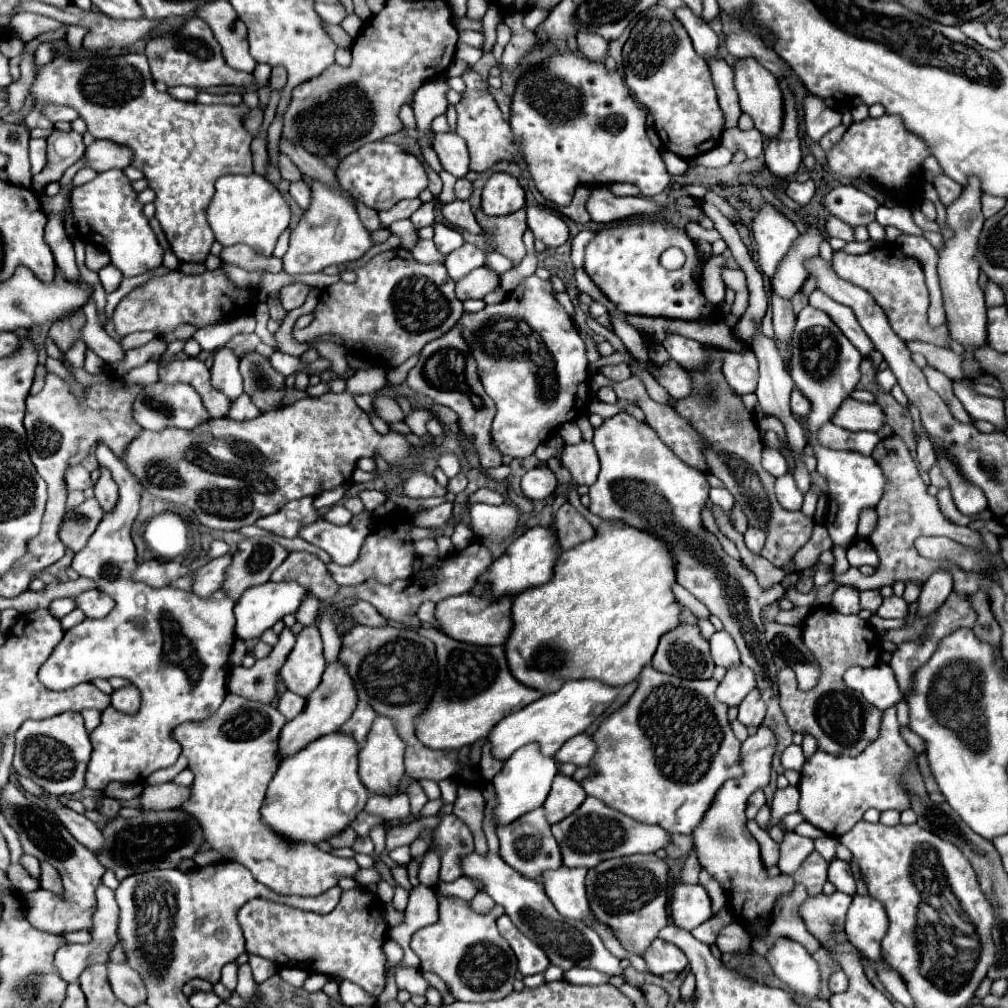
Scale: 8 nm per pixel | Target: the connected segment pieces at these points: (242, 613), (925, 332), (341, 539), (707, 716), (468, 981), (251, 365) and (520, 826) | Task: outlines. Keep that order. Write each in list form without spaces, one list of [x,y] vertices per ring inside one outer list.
[[[267,582],[263,586],[255,586],[243,594],[243,598],[235,604],[235,634],[241,640],[259,638],[265,630],[269,630],[275,622],[279,622],[285,614],[295,614],[301,602],[309,596],[309,588],[301,586],[299,582]]]
[[[883,244],[861,256],[833,252],[833,270],[843,280],[849,280],[851,284],[861,286],[875,298],[875,302],[885,310],[891,328],[901,340],[905,342],[921,340],[921,342],[931,342],[947,348],[947,328],[945,326],[931,328],[927,322],[929,292],[925,286],[923,268],[915,258],[903,254],[903,250],[897,244]]]
[[[363,510],[345,526],[335,526],[325,518],[319,518],[315,526],[307,526],[307,530],[303,530],[301,538],[325,550],[333,562],[349,566],[357,560],[363,538],[371,532],[371,516],[371,512]]]
[[[651,666],[643,668],[641,684],[631,700],[605,718],[599,730],[593,734],[597,742],[597,754],[591,760],[595,776],[581,782],[587,796],[595,796],[607,806],[627,814],[643,824],[657,824],[667,832],[691,834],[701,822],[703,814],[713,802],[713,796],[729,778],[739,778],[739,750],[741,742],[735,738],[727,720],[727,706],[715,698],[717,682],[711,680],[681,680],[675,676],[659,674]]]
[[[439,896],[439,920],[433,926],[417,930],[411,940],[411,948],[421,958],[419,968],[437,974],[459,1002],[489,1002],[511,994],[517,958],[495,926],[495,918],[503,912],[503,906],[496,904],[483,916],[475,914],[469,902],[461,898]]]
[[[247,352],[239,358],[239,372],[245,382],[245,394],[261,412],[283,408],[283,398],[287,396],[285,376],[271,366],[269,358]]]
[[[535,808],[527,814],[523,814],[521,818],[517,818],[515,822],[511,822],[507,826],[499,826],[497,836],[501,842],[501,858],[509,866],[513,866],[519,874],[523,874],[525,878],[539,882],[539,874],[543,870],[561,866],[559,846],[551,834],[551,824],[545,820],[545,812],[541,808]]]

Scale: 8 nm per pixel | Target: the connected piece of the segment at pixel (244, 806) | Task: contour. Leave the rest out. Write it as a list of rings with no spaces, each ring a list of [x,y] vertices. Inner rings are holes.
[[[227,694],[221,708],[207,722],[179,726],[175,738],[183,746],[189,770],[195,774],[191,798],[181,804],[181,810],[187,810],[199,822],[203,838],[215,850],[247,866],[257,882],[285,896],[319,896],[337,886],[339,878],[351,878],[359,866],[353,858],[337,858],[321,852],[315,844],[291,842],[261,820],[259,808],[267,784],[281,764],[279,732],[285,722],[275,706],[261,706],[261,702]]]

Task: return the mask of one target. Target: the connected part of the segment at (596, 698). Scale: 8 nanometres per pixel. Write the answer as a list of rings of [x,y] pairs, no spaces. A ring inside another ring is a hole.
[[[569,680],[561,686],[561,690],[553,694],[545,694],[533,704],[509,714],[503,718],[489,734],[489,742],[493,746],[493,756],[499,760],[507,760],[515,750],[529,742],[539,742],[543,754],[553,756],[569,738],[583,734],[619,696],[621,688],[609,686],[599,680]]]

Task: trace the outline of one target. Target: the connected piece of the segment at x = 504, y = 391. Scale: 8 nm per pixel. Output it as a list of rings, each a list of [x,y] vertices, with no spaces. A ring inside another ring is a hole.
[[[527,276],[503,302],[485,306],[475,314],[465,312],[459,328],[477,362],[485,392],[497,404],[491,434],[503,454],[513,458],[533,456],[535,448],[555,428],[581,416],[589,398],[589,362],[573,320],[555,300],[551,282]]]

